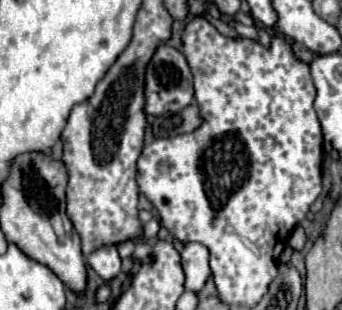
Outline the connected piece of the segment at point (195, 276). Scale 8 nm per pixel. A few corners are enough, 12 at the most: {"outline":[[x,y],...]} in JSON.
{"outline":[[209,249],[181,251],[185,289],[201,291],[211,275]]}

